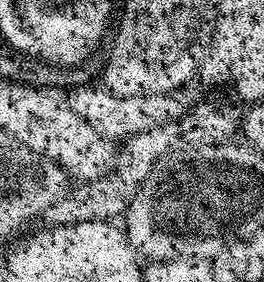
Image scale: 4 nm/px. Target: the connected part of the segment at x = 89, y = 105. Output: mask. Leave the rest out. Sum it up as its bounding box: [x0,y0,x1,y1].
[66,86,189,142]

